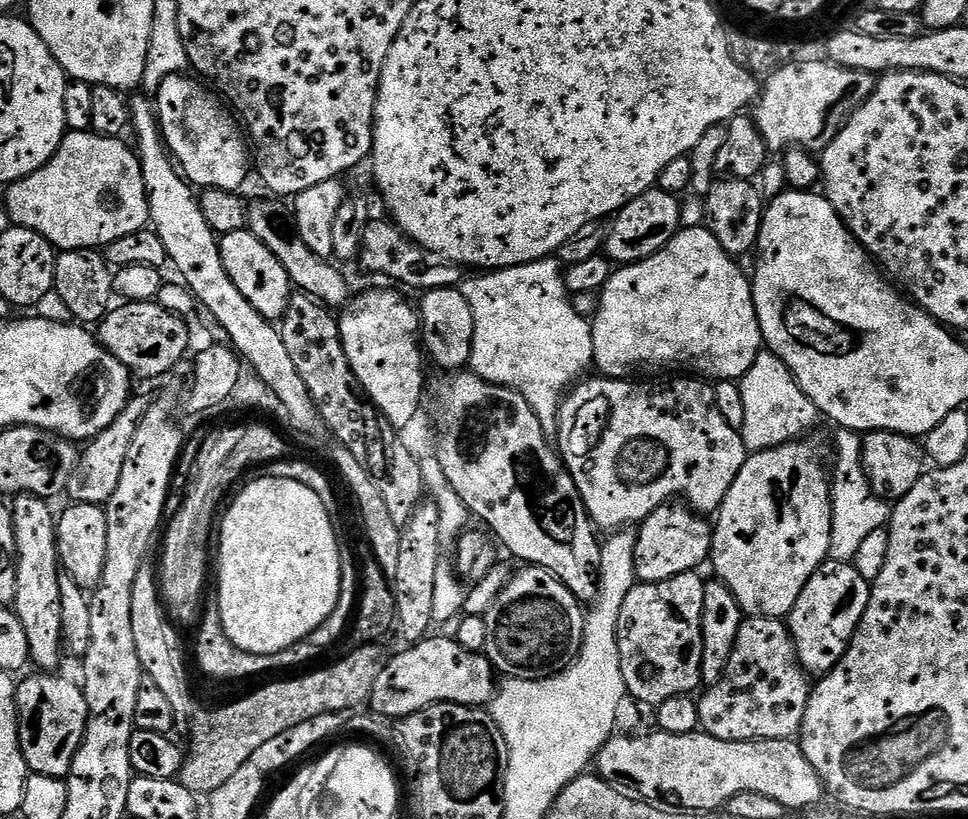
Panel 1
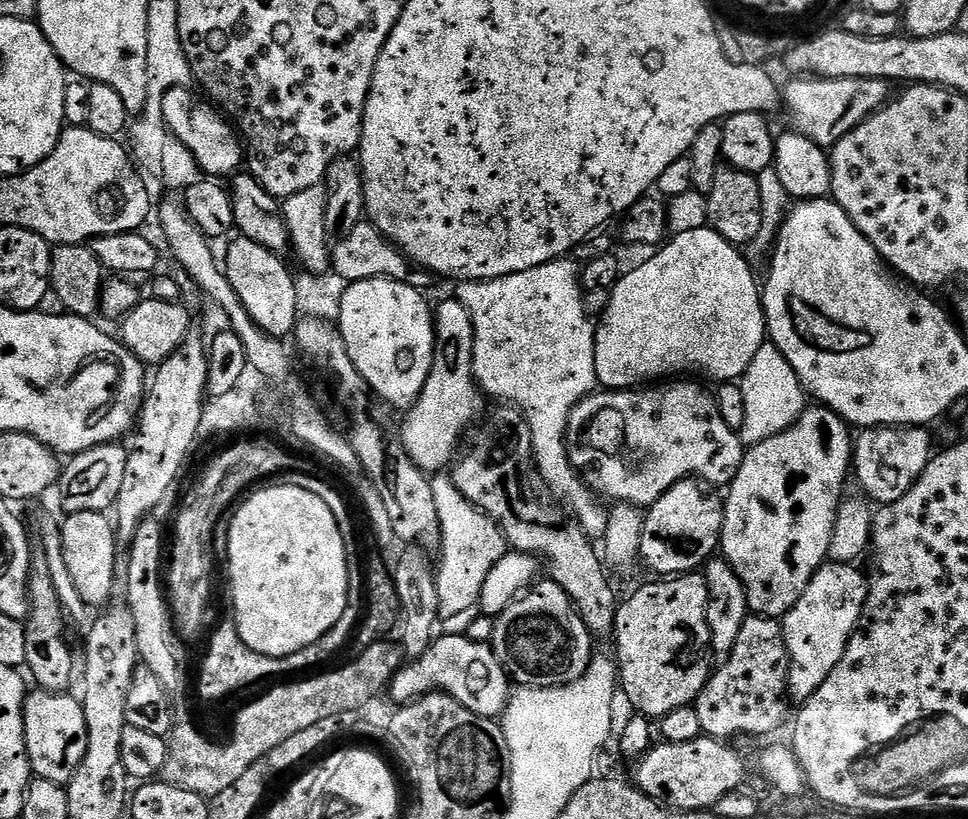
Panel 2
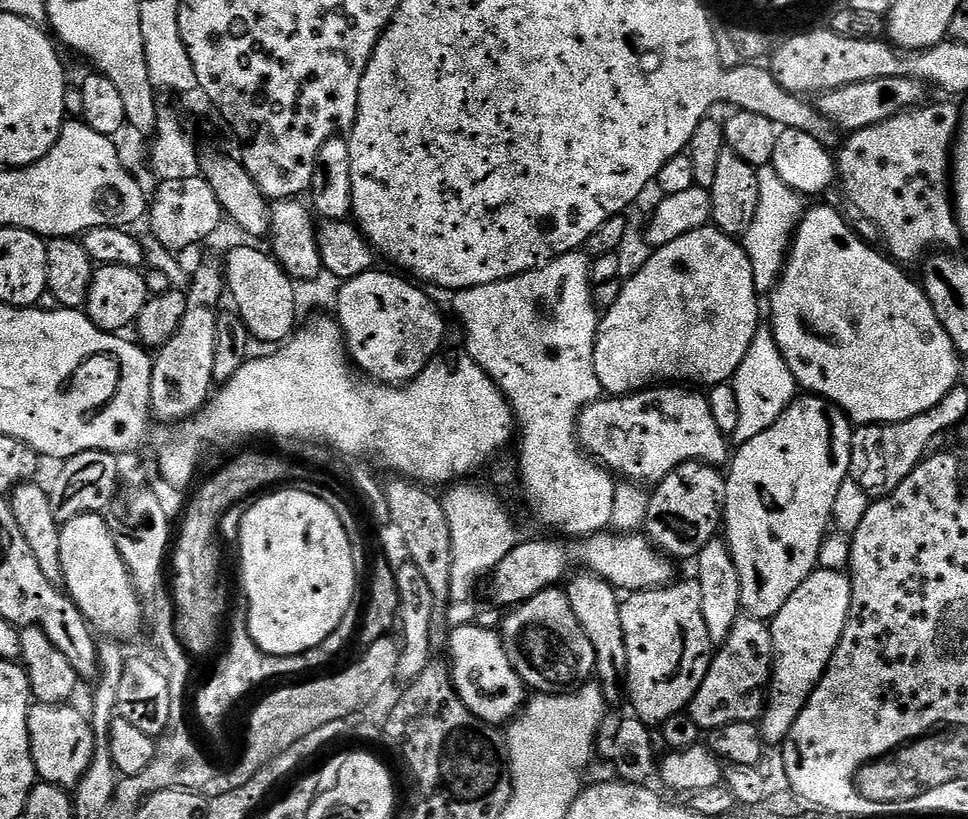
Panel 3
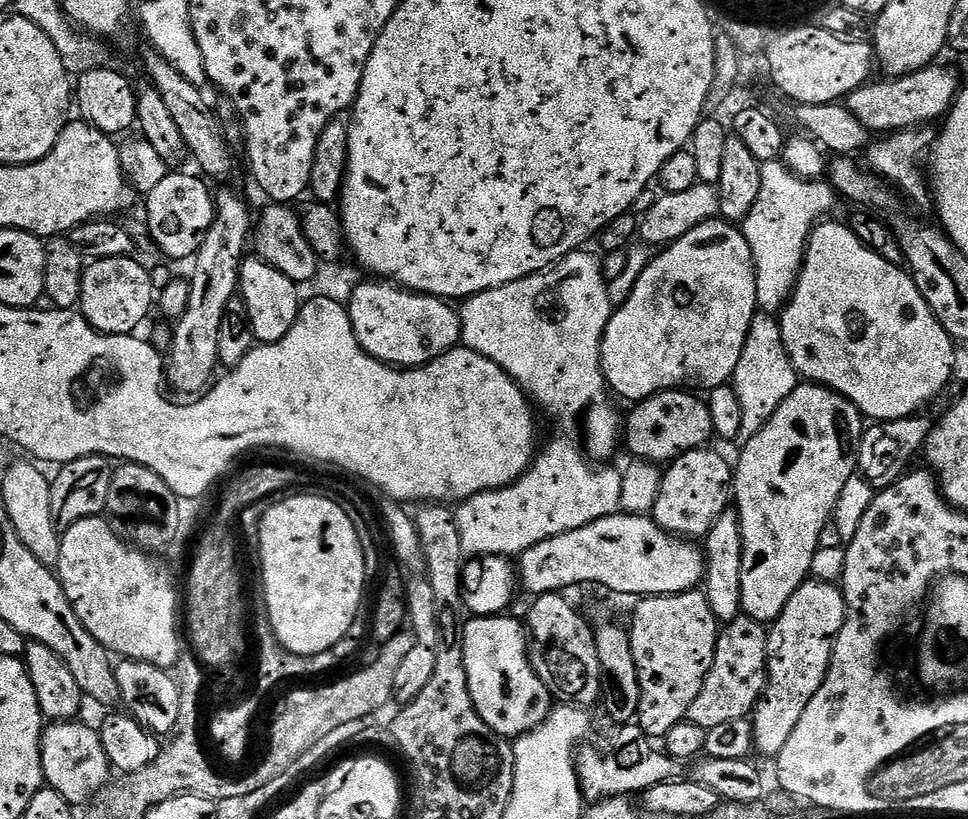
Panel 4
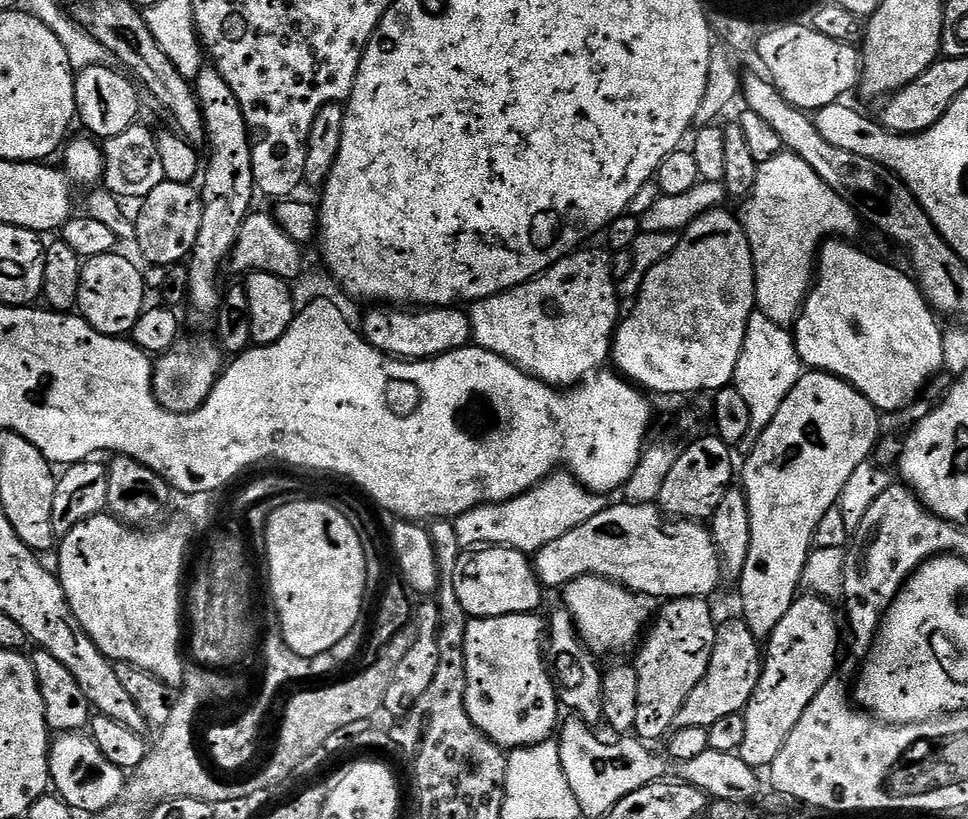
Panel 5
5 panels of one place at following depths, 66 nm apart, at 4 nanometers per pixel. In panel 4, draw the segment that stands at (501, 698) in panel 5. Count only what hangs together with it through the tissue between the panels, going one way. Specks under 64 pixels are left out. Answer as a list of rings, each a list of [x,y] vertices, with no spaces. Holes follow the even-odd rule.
[[[510,615],[477,616],[462,631],[464,661],[466,662],[466,678],[470,686],[470,698],[486,726],[499,736],[515,738],[534,730],[554,707],[554,697],[542,686],[542,682],[532,669],[528,660],[528,638],[523,623],[511,620]]]

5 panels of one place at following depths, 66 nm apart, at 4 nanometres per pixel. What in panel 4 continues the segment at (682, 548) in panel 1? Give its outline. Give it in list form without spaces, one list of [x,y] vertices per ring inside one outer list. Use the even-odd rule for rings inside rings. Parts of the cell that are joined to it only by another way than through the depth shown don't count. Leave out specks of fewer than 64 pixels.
[[[712,446],[695,448],[671,461],[663,469],[662,486],[658,502],[654,502],[651,517],[658,527],[681,538],[703,538],[730,506],[730,493],[734,488],[734,468]]]

